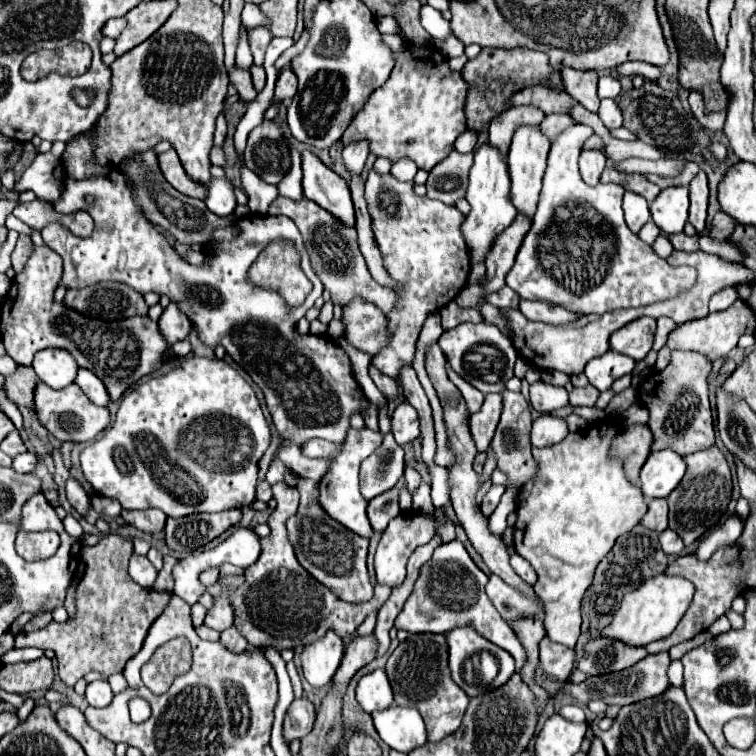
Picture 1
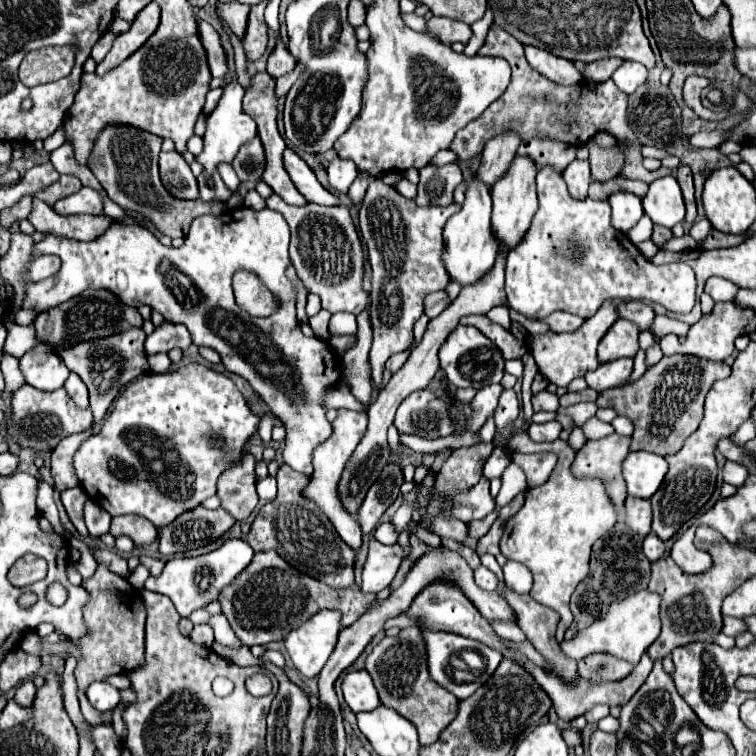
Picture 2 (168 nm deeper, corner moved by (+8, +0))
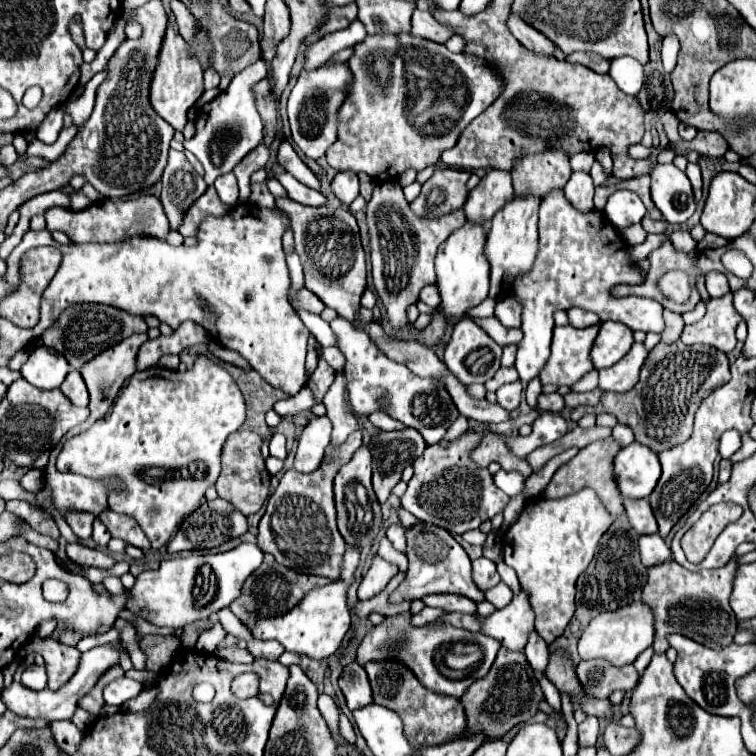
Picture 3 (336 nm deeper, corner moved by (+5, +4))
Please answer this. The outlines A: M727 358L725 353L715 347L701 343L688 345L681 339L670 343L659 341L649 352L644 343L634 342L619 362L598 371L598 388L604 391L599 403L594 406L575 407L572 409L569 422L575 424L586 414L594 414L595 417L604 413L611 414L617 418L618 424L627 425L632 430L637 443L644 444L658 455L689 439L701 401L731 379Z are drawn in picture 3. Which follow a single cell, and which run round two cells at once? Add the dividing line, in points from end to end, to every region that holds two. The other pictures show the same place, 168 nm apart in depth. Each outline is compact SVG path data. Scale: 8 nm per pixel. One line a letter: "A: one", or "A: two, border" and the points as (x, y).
A: two, border (648, 352), (640, 368), (639, 377), (630, 389), (625, 392), (607, 390), (604, 392)

